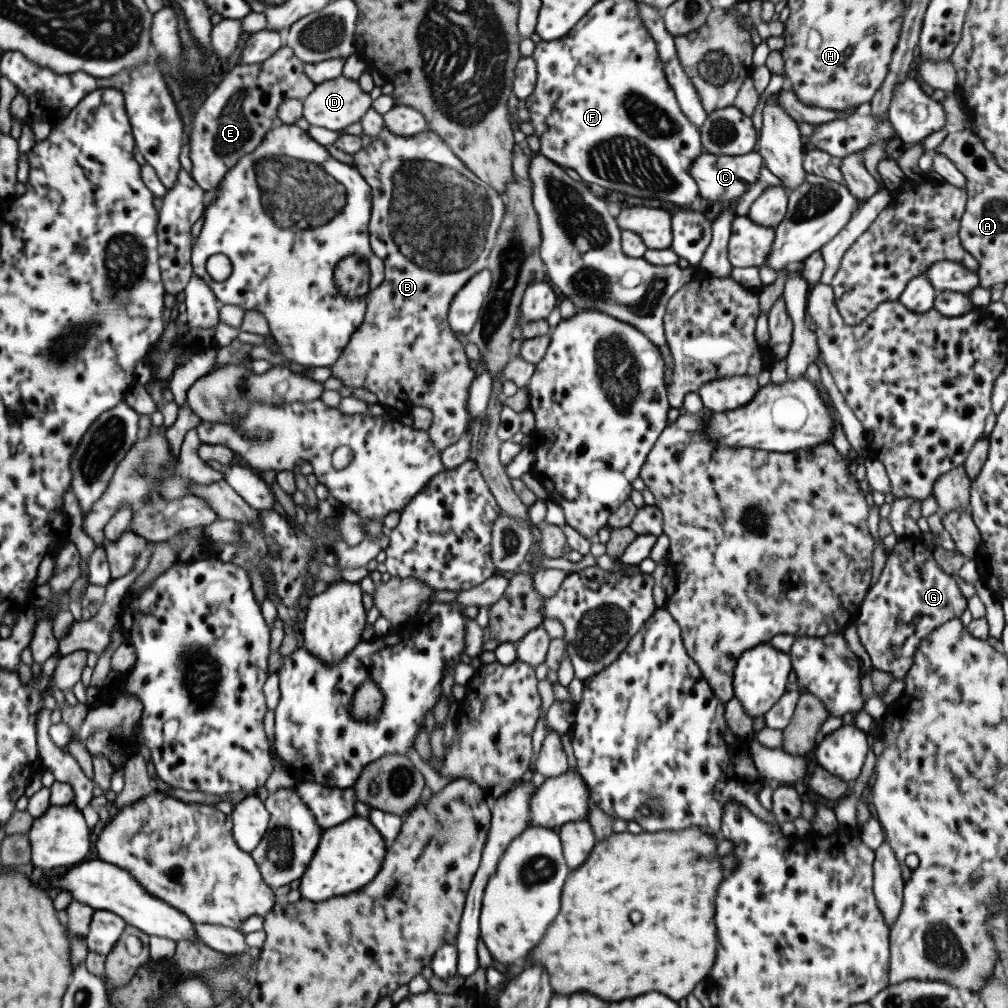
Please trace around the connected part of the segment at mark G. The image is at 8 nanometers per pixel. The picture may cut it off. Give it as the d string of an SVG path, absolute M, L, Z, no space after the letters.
M919 537L899 540L887 554L885 566L874 586L861 604L854 623L862 645L866 648L874 669L890 673L894 679L904 680L914 661L914 652L931 632L953 618L960 618L967 610L967 598L962 595L956 579L942 570L933 555L933 547L923 545Z

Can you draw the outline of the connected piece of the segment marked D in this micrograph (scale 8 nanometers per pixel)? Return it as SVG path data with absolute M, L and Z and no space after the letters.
M344 75L337 76L332 80L318 83L314 90L306 96L304 102L300 102L303 116L312 126L320 126L328 130L344 130L350 124L360 122L367 110L372 107L373 100L367 92L360 89L358 81L347 78Z

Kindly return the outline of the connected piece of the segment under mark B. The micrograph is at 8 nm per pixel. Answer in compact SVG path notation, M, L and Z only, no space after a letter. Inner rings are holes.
M386 125L377 134L375 141L370 143L366 149L361 148L358 153L353 154L352 166L360 171L362 178L371 187L372 207L371 218L369 220L370 247L372 253L382 259L385 264L385 277L382 284L371 290L368 294L368 308L366 308L364 322L354 332L351 341L346 345L338 360L330 366L332 376L340 378L344 382L344 387L368 388L378 397L378 402L388 406L388 413L395 416L402 416L410 413L411 408L415 406L428 407L432 410L434 418L430 428L427 430L432 444L438 448L438 452L446 450L463 437L466 428L468 428L469 414L466 410L467 398L470 385L477 373L470 369L462 342L456 339L454 332L450 330L448 316L450 304L453 296L473 277L475 273L487 268L487 258L494 247L500 223L506 212L506 204L500 193L497 193L492 186L477 178L472 171L450 150L450 147L432 130L424 131L414 136L394 134ZM464 268L466 270L466 279L461 277ZM428 376L434 376L432 381L428 381Z

